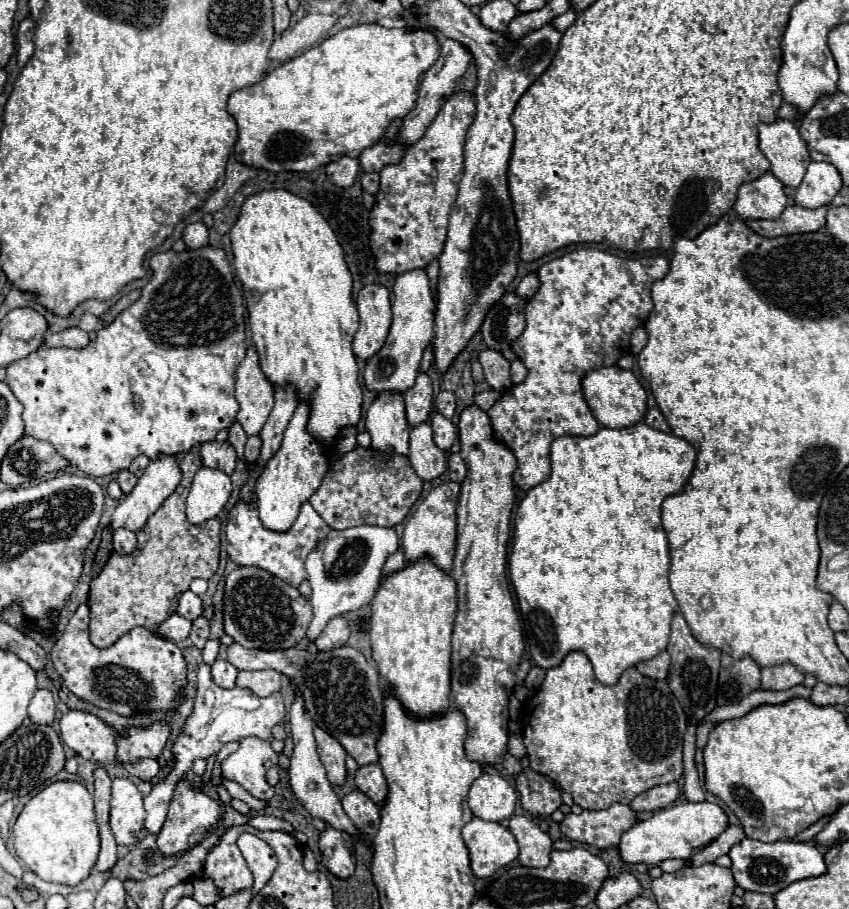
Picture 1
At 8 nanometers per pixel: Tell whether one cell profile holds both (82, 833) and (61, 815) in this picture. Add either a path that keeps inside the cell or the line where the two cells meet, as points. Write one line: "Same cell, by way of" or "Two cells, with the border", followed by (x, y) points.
Same cell, by way of (74, 820)

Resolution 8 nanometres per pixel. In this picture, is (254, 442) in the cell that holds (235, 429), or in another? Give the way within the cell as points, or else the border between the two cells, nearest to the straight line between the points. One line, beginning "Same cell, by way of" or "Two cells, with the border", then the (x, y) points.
Two cells, with the border (243, 462), (245, 446), (249, 438)

